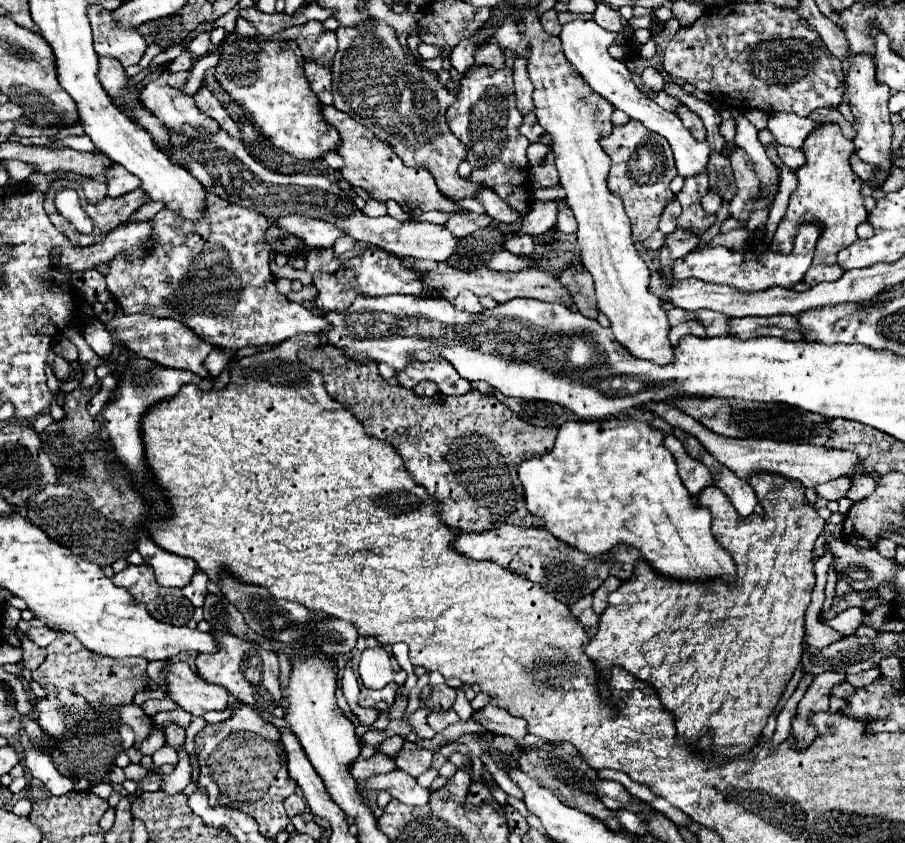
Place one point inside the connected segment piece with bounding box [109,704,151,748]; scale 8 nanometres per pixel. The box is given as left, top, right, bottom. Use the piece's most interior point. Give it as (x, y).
(133, 715)

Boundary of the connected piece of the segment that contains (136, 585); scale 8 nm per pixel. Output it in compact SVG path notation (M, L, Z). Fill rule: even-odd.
M149 564L133 566L113 576L113 584L127 588L137 602L143 602L153 618L173 626L185 626L195 606L183 596L181 588L165 588L155 582L153 568Z

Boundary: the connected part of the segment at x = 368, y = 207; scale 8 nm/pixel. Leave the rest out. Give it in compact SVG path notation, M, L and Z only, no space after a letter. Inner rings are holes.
M367 200L361 212L363 212L365 216L373 216L373 218L375 218L375 216L385 216L385 214L387 214L387 208L381 206L377 200Z

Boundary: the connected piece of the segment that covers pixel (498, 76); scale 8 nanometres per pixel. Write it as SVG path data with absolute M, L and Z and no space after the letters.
M503 50L503 54L505 54L503 68L477 66L477 68L471 68L461 78L461 90L457 94L457 100L447 110L447 124L451 132L467 146L467 162L473 168L467 180L491 188L515 212L521 214L517 222L513 224L493 222L493 228L501 228L507 232L519 232L523 218L531 210L531 192L533 192L531 190L531 170L529 170L529 160L527 160L529 140L525 140L525 136L519 134L523 116L517 110L515 92L513 92L511 66L517 54L509 50Z

